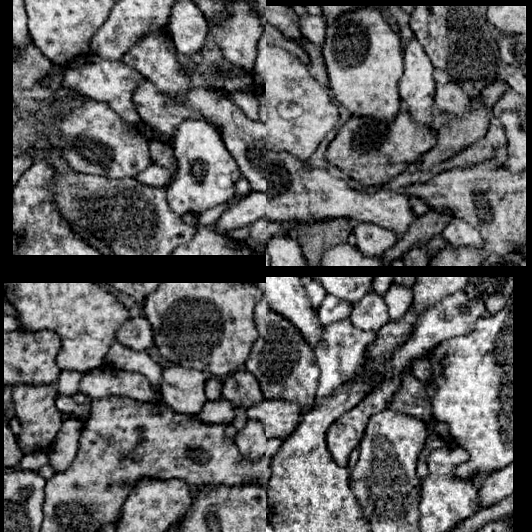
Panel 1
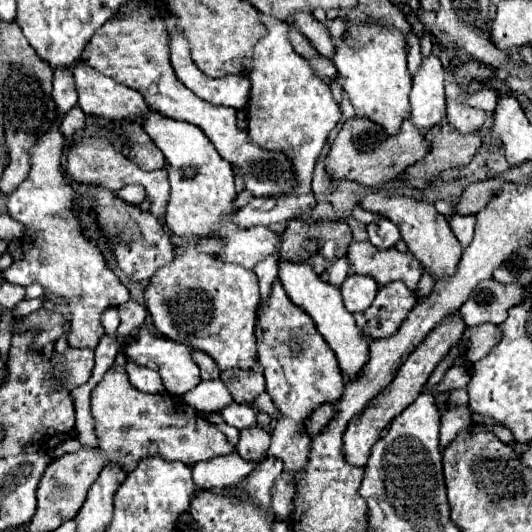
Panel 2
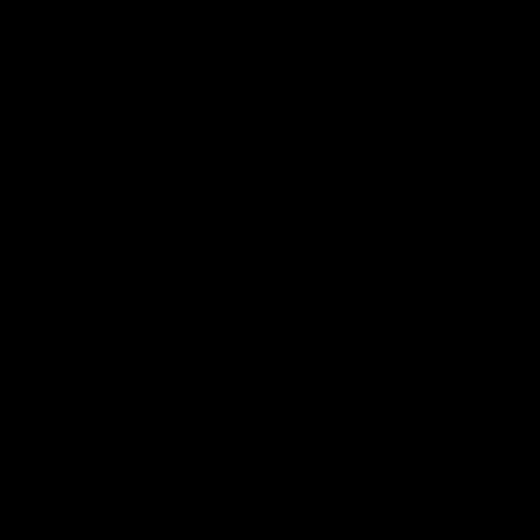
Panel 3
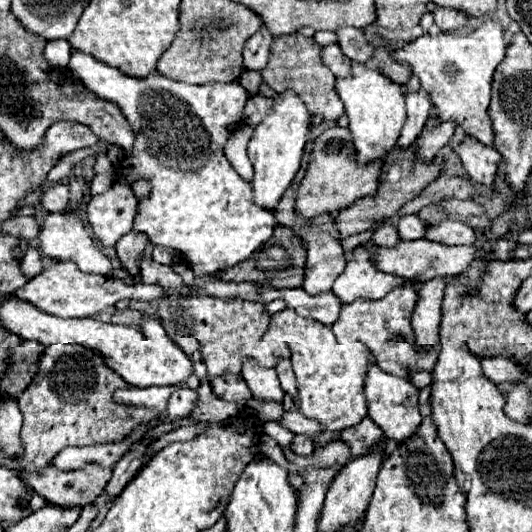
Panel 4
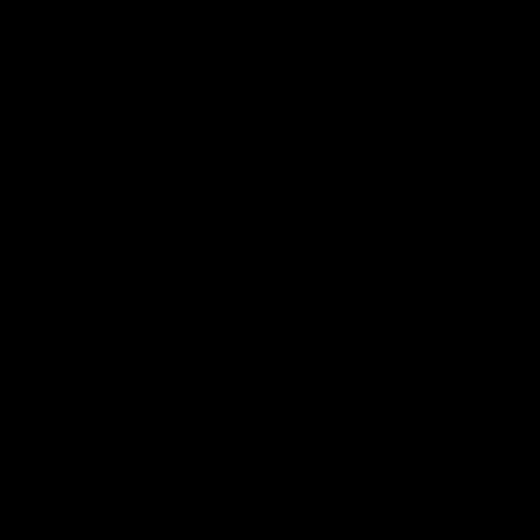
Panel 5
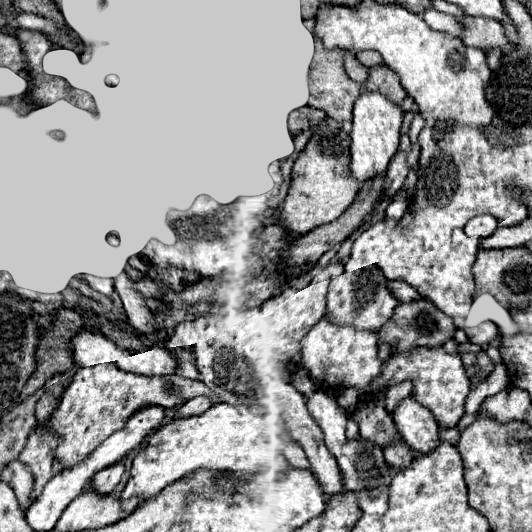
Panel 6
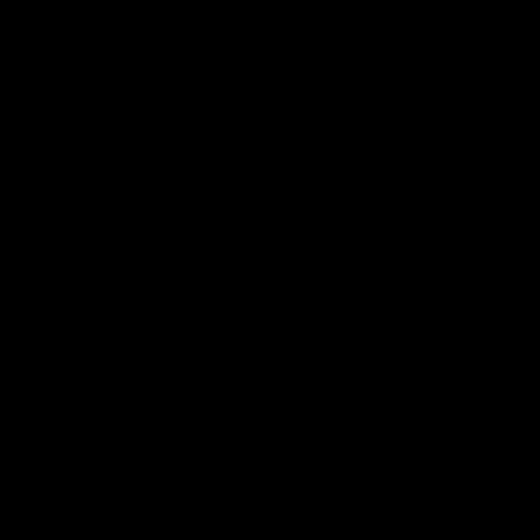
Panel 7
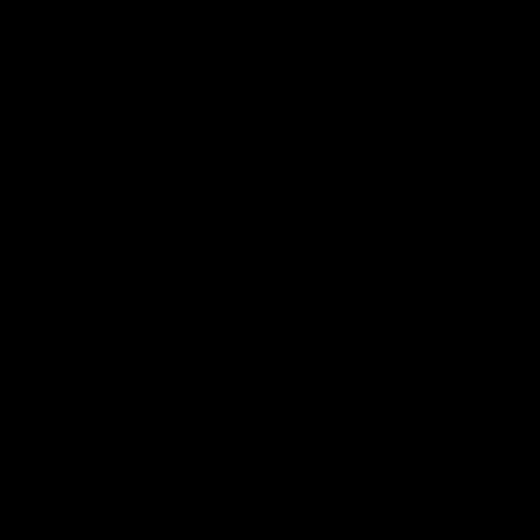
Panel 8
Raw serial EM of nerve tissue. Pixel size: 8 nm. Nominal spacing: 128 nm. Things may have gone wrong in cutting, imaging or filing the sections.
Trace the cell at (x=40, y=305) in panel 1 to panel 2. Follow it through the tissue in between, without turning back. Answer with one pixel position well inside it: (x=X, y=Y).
(x=57, y=255)

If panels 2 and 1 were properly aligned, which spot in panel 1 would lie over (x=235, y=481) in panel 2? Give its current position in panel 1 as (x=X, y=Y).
(x=239, y=498)

